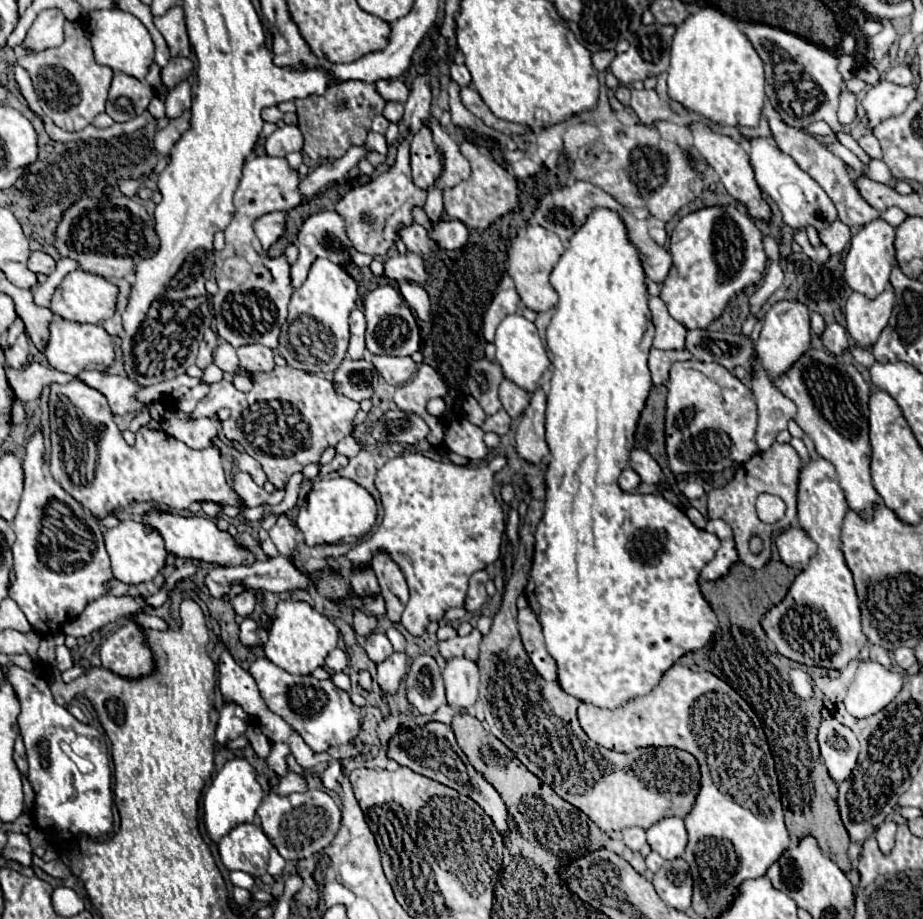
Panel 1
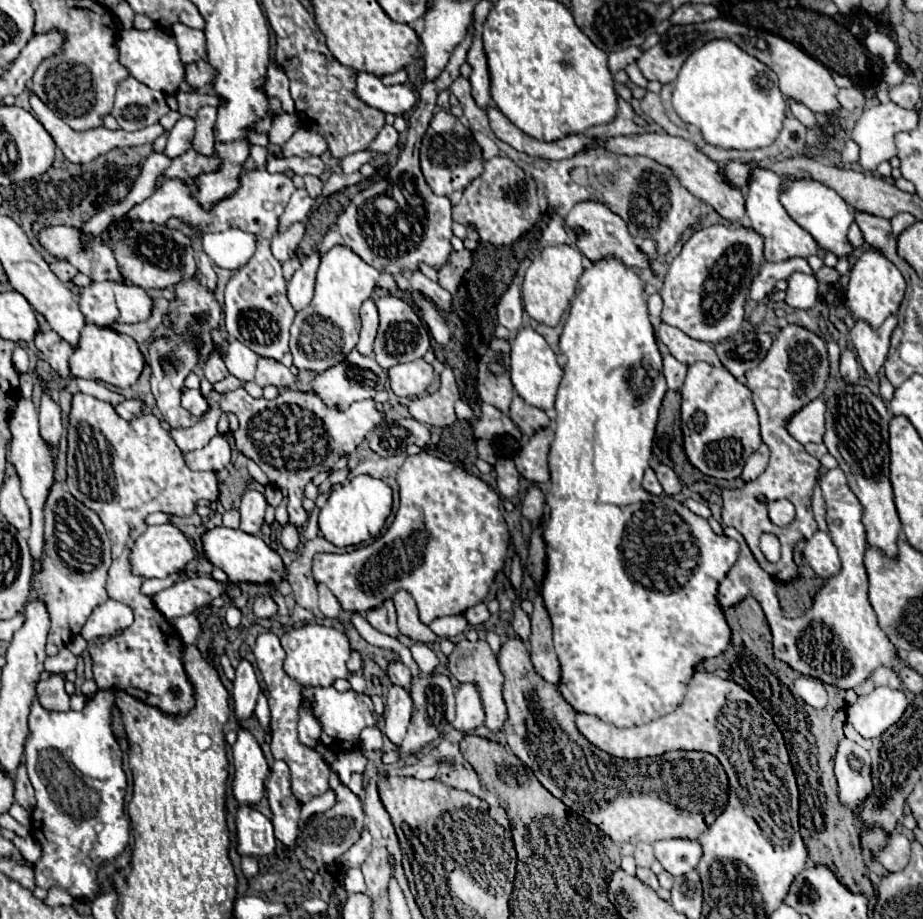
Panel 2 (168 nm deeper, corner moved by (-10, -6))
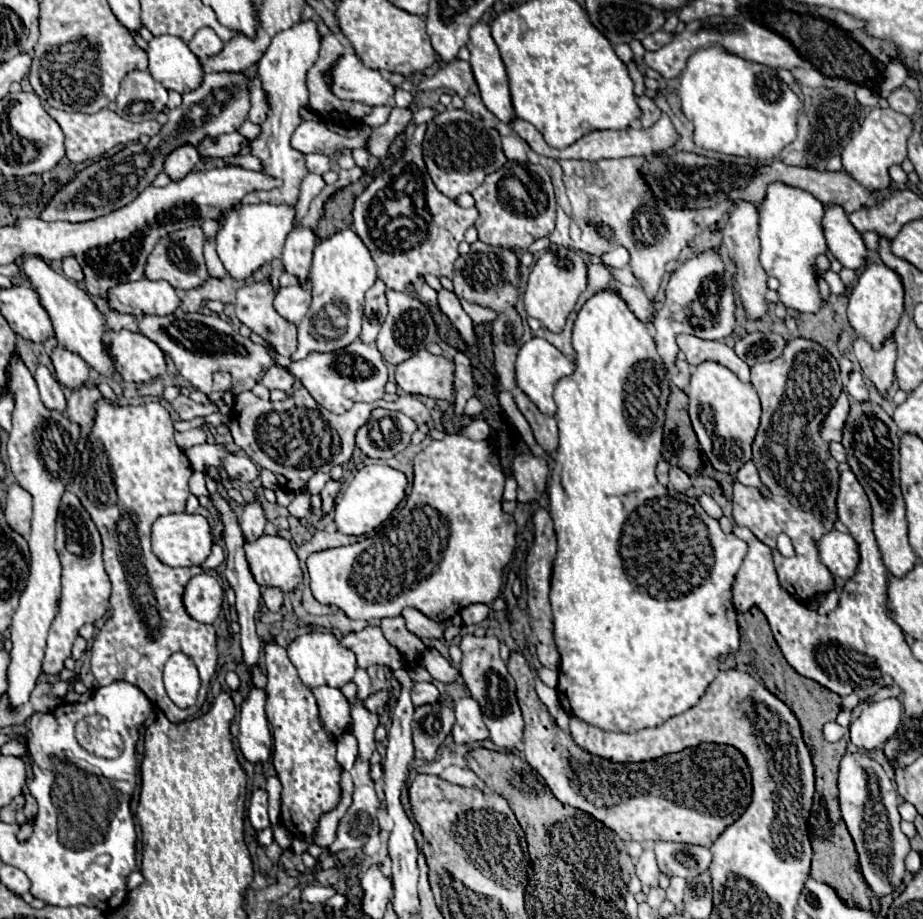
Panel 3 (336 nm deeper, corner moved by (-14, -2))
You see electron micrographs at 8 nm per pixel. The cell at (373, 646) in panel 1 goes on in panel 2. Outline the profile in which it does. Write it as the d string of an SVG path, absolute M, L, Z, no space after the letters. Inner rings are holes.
M390 661L390 667L388 667L388 677L394 685L400 685L402 689L408 689L410 691L410 685L412 685L412 673L406 665L398 663L398 661Z

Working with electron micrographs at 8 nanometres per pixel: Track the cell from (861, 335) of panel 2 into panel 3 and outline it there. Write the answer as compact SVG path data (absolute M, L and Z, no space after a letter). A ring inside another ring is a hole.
M886 337L880 349L874 349L866 339L854 339L854 355L862 367L864 377L868 377L880 395L886 395L888 387L894 381L894 361L896 361L896 343L892 337Z

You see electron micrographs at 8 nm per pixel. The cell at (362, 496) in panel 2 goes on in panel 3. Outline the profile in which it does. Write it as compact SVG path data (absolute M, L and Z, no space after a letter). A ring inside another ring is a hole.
M368 465L360 469L352 483L346 487L344 495L338 499L334 509L334 523L340 533L344 535L366 535L374 531L378 525L382 525L390 513L398 507L398 503L404 499L406 489L406 477L404 473L386 467L386 465Z

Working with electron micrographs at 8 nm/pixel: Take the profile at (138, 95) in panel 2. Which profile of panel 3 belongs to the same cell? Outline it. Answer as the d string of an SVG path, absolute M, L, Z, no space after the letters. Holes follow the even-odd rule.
M132 71L120 83L116 113L132 123L156 119L168 103L168 91L148 71Z

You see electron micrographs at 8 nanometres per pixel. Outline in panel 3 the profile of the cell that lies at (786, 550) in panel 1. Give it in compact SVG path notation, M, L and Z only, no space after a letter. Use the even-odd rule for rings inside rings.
M830 531L818 541L820 561L830 569L832 575L842 579L852 577L856 571L856 561L860 559L856 553L856 541L848 533Z

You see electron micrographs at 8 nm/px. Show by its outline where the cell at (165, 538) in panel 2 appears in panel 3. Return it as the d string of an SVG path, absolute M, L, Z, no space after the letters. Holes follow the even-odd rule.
M170 513L158 517L152 525L152 553L168 567L192 567L200 565L212 547L210 525L202 515L184 515L184 513Z

